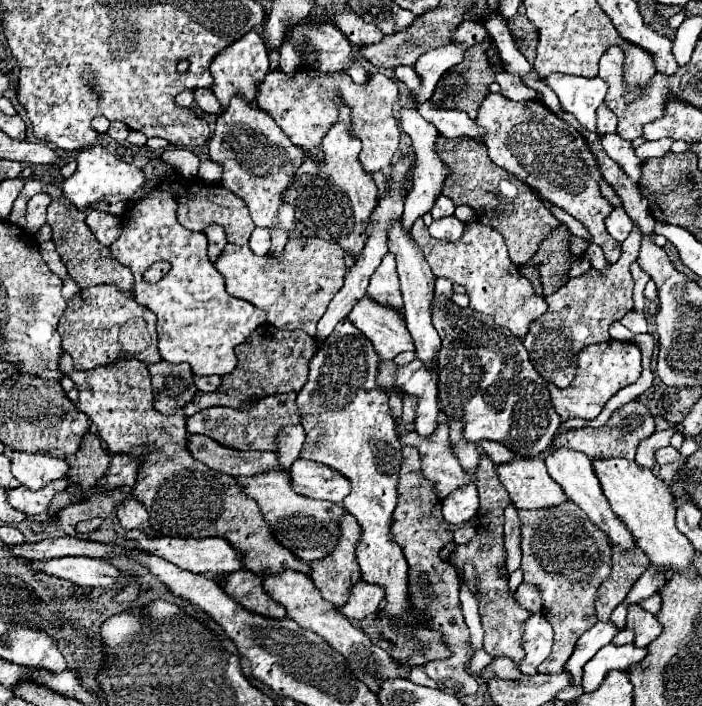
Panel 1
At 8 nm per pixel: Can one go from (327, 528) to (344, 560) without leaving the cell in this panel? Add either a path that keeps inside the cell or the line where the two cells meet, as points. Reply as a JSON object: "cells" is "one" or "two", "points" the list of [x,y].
{"cells":"two","points":[[310,563],[313,560],[327,556],[337,547],[338,535],[340,533],[338,517],[341,517],[342,513],[346,511]]}

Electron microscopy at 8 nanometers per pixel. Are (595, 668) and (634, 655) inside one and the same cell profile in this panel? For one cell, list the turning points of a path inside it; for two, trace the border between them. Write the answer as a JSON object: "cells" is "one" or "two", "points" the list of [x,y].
{"cells":"one","points":[[614,657]]}

